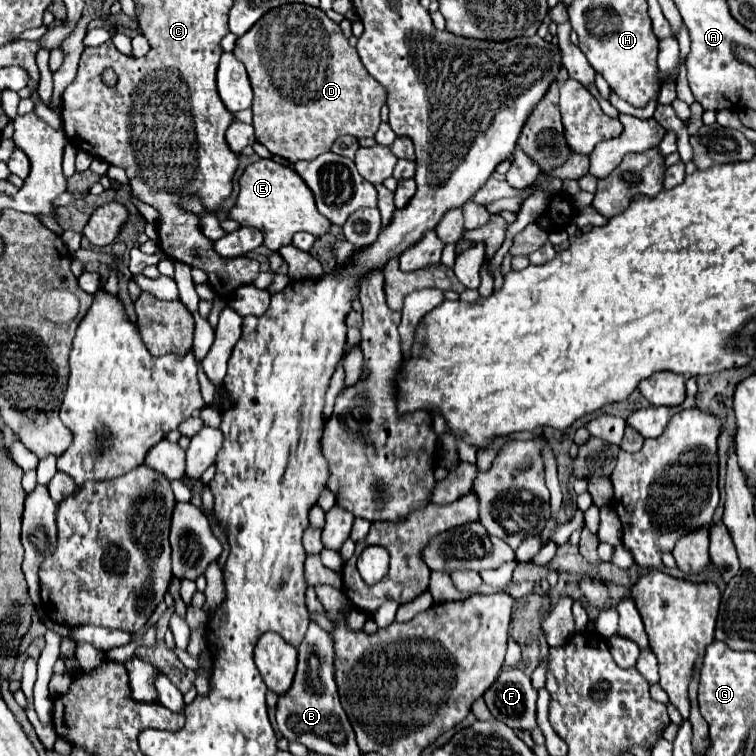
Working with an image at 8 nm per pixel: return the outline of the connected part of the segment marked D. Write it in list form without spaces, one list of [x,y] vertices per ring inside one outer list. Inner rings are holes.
[[[289,4],[289,6],[277,6],[277,10],[269,10],[269,14],[265,14],[265,18],[261,18],[261,22],[257,22],[249,32],[245,32],[241,38],[237,38],[235,50],[233,54],[237,56],[237,60],[247,68],[251,86],[253,86],[253,128],[255,128],[255,138],[257,142],[261,142],[265,148],[269,148],[271,154],[277,154],[285,160],[289,160],[291,164],[297,160],[313,160],[325,152],[331,150],[333,142],[339,136],[355,136],[355,138],[365,138],[365,136],[375,136],[377,128],[379,128],[379,110],[385,104],[385,88],[379,86],[379,82],[365,70],[359,54],[355,48],[349,46],[347,38],[341,34],[339,24],[335,24],[321,8],[315,6],[305,6],[305,4]]]

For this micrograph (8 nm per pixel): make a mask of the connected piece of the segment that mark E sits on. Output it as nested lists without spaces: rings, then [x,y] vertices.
[[[257,160],[249,164],[241,176],[241,192],[237,198],[237,204],[229,212],[231,220],[237,220],[241,226],[253,226],[263,232],[265,246],[273,252],[277,252],[281,246],[291,244],[291,238],[295,232],[309,232],[313,236],[323,236],[329,232],[331,222],[319,214],[313,192],[301,176],[275,160]]]

